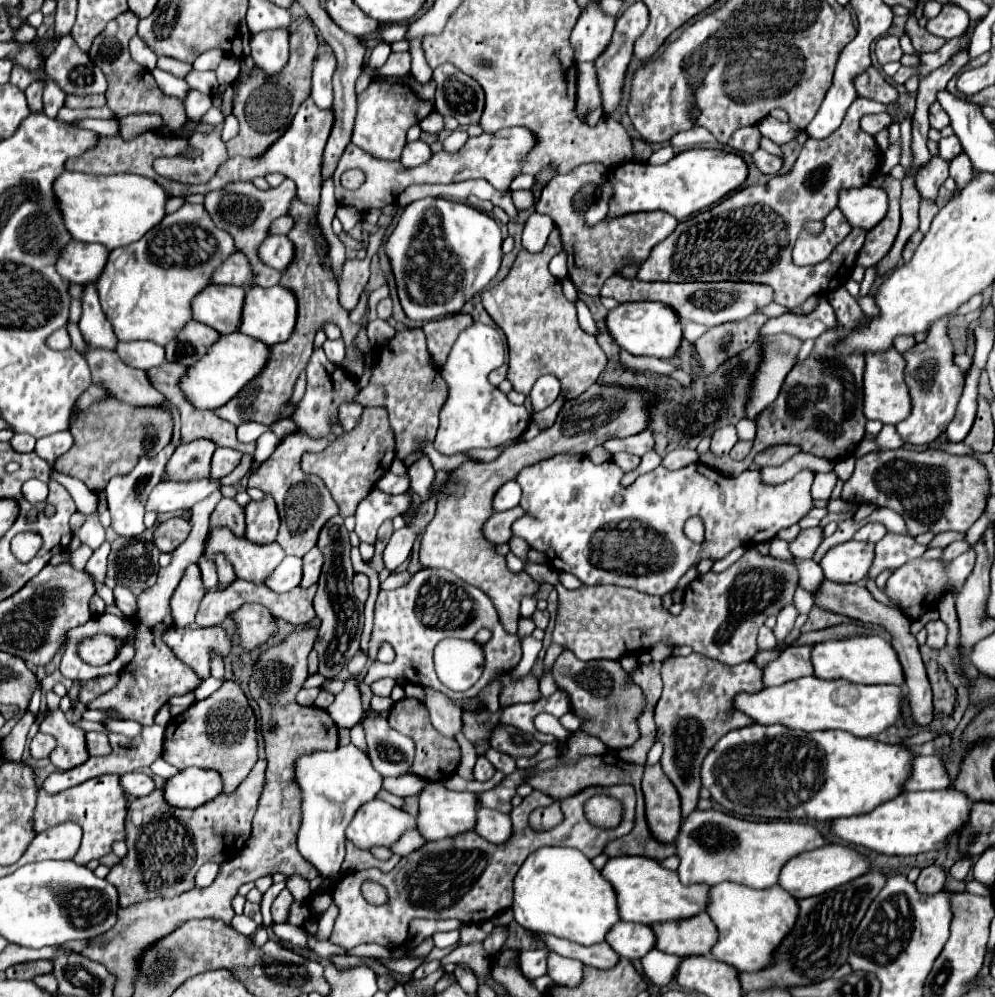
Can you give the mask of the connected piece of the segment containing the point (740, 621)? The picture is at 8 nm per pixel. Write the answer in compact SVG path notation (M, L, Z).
M757 547L733 563L723 573L707 573L697 577L683 597L683 611L670 615L663 608L661 597L645 595L635 589L599 585L581 587L577 591L565 589L561 583L553 585L559 593L557 623L553 629L553 643L571 649L581 661L615 659L627 655L641 655L653 645L671 643L673 647L689 645L695 653L717 659L725 665L751 661L757 653L757 631L767 617L777 615L783 607L793 603L799 585L797 561L781 561L773 555L761 555Z

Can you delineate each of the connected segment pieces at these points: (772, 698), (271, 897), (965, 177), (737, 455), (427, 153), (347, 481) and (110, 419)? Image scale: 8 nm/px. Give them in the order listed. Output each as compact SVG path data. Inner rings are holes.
M809 675L779 687L765 687L755 695L739 693L735 697L735 709L747 713L761 725L779 723L803 731L841 729L855 737L873 737L901 719L903 699L905 691L901 685L853 685L843 679L821 681L819 677Z
M286 882L274 883L263 895L261 901L261 913L263 916L263 925L269 927L272 925L271 905L279 893L286 887Z
M961 153L961 157L955 157L951 159L951 177L955 179L957 183L957 189L953 191L951 199L959 195L961 189L965 189L973 179L975 179L975 173L973 173L973 165L971 165L971 159L967 157L967 153Z
M737 441L735 447L731 449L731 457L733 457L733 459L743 459L743 457L749 455L751 447L753 447L751 441Z
M413 141L413 143L405 145L401 163L407 167L417 167L417 165L423 165L425 161L429 161L431 155L433 155L431 147L425 141Z
M367 407L361 415L361 423L353 431L343 433L341 437L331 441L323 453L305 453L301 467L307 473L319 475L327 483L327 489L339 505L341 515L349 517L355 513L359 501L367 497L367 493L373 491L375 483L389 471L393 459L395 447L387 421L387 411L379 407Z
M111 397L81 413L69 431L75 437L75 445L55 461L55 467L59 467L59 473L81 479L91 491L97 491L113 475L129 473L143 455L155 457L171 441L173 421L169 409L133 409Z

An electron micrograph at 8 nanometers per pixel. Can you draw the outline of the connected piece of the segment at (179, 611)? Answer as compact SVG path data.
M189 565L187 573L183 575L179 587L171 597L171 615L175 627L189 627L195 621L197 605L203 599L205 589L199 577L199 567Z

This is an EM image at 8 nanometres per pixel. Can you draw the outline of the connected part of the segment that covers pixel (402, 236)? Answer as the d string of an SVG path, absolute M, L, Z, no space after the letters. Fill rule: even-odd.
M425 197L407 205L387 241L405 315L413 321L433 321L459 313L497 275L503 259L501 243L499 223L465 203Z

